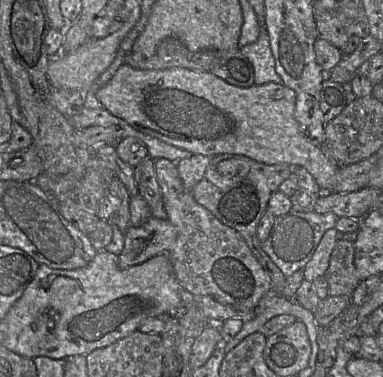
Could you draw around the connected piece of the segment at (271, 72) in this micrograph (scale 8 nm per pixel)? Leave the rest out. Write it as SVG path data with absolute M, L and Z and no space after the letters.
M261 26L258 39L254 43L241 47L240 51L253 65L256 85L268 82L282 83L282 79L275 69L275 58L266 28Z

